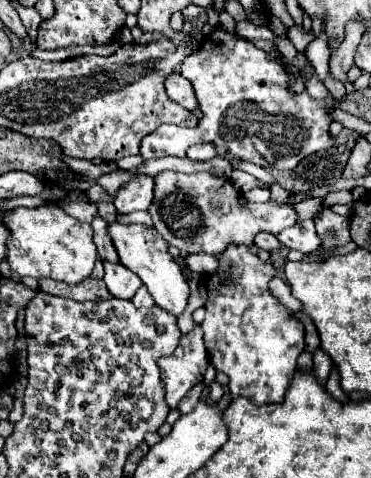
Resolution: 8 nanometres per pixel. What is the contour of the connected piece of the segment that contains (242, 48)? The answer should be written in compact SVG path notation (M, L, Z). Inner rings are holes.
M216 26L200 48L182 62L180 74L194 86L204 118L196 128L162 124L158 130L150 132L140 144L140 154L146 160L184 157L192 144L214 142L218 154L228 160L242 158L258 166L290 170L304 156L332 146L328 134L332 120L328 110L336 108L336 100L312 100L306 92L290 94L284 66L236 32Z

